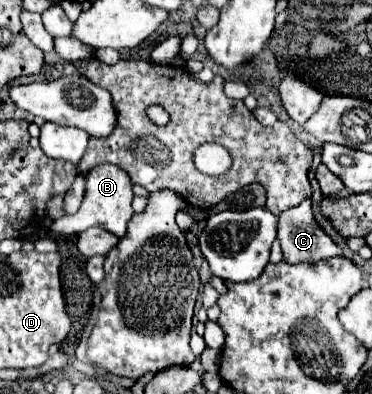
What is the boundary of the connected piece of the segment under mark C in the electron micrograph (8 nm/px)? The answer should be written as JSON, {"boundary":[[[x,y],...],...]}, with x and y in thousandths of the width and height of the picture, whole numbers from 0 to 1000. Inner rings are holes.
{"boundary":[[[833,503],[747,548],[747,609],[763,665],[849,670],[871,655],[919,650],[919,629],[844,558]]]}

